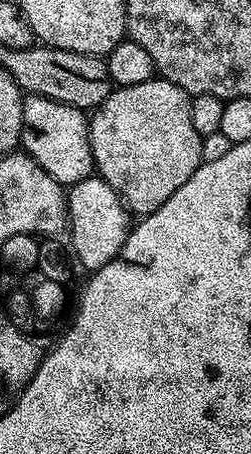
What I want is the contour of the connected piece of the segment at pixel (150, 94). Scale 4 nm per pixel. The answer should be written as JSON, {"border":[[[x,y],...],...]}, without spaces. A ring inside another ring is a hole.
{"border":[[[156,77],[141,81],[141,85],[115,87],[107,100],[94,108],[89,126],[95,171],[121,196],[128,212],[135,217],[151,215],[161,209],[161,205],[165,205],[165,201],[169,201],[169,197],[173,197],[173,193],[177,193],[177,189],[181,189],[204,163],[203,136],[193,129],[191,96],[168,79]]]}

